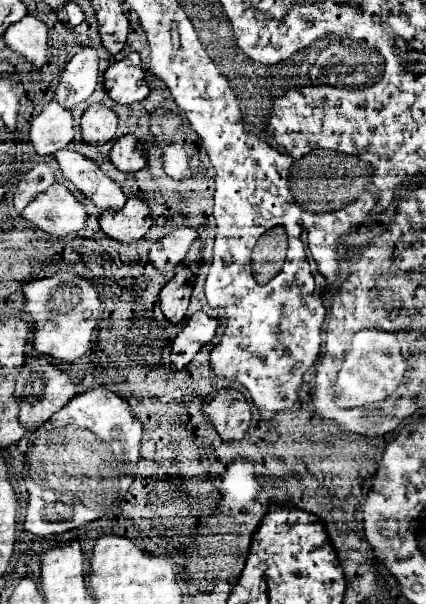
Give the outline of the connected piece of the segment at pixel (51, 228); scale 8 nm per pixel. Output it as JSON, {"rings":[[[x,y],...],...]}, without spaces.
{"rings":[[[55,183],[47,191],[39,193],[21,215],[51,237],[75,233],[83,229],[85,221],[89,219],[85,205],[79,203],[75,195],[61,183]]]}

